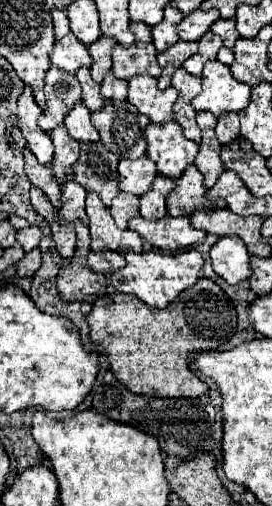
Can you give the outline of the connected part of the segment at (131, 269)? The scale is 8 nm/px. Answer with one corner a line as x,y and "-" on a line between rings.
186,250
186,252
128,252
126,254
126,266
122,270
112,272
112,286
118,292
134,294
138,300
142,300
148,306
164,308
168,306
182,290
190,288
200,276
202,276
204,258
198,250

